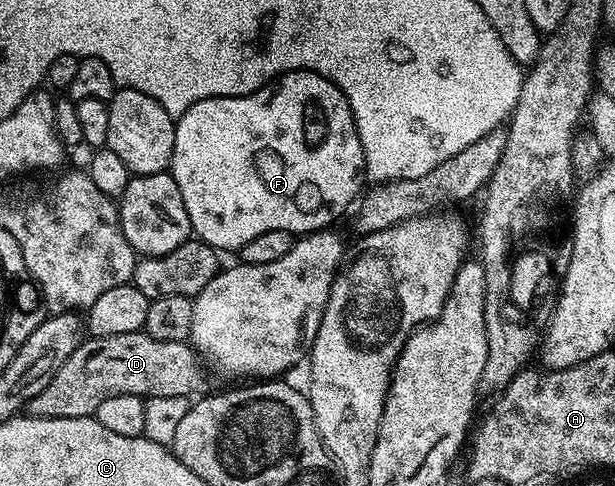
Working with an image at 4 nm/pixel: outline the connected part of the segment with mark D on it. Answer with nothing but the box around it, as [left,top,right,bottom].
[29,330,203,418]

